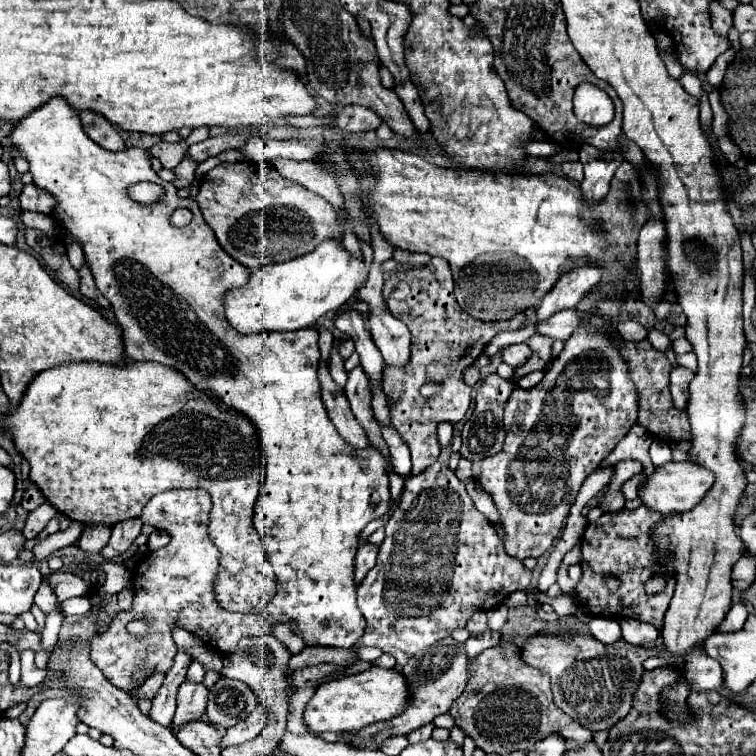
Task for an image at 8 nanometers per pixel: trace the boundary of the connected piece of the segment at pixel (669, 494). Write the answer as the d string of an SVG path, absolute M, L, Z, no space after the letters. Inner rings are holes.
M670 461L656 469L656 473L648 479L644 489L640 491L640 497L644 499L646 507L656 509L664 515L674 515L674 513L684 513L684 511L690 511L692 507L696 507L704 499L704 495L712 487L712 483L714 483L714 475L708 469L700 467L698 463Z

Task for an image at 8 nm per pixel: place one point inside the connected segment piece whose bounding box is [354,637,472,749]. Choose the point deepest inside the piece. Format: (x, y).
(436, 677)

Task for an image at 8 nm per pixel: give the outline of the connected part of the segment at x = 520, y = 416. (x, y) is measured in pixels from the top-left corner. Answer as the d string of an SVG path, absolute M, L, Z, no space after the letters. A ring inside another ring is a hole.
M582 323L566 341L564 351L554 359L542 383L532 389L514 387L504 409L506 441L500 453L474 463L474 479L496 503L506 531L506 553L518 561L542 557L558 539L570 507L584 479L600 465L616 443L630 431L638 417L638 393L628 379L626 363L620 357L614 337L604 329Z

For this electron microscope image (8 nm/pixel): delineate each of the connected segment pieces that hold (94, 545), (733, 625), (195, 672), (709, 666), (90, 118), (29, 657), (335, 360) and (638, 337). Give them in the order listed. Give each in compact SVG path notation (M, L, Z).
M86 525L80 539L78 539L78 547L86 553L98 553L106 547L110 539L110 529L102 527L102 525Z
M744 603L732 605L732 609L724 617L722 627L718 629L718 633L734 633L734 631L740 631L742 625L744 625L744 621L746 621L746 617L748 617L748 611L746 611Z
M194 661L194 663L188 667L188 677L186 677L186 681L192 681L192 683L202 683L204 675L206 675L204 667L202 667L200 663L196 663L196 661Z
M696 647L686 655L684 679L690 685L690 691L716 691L722 687L722 669L716 659L708 657L704 649Z
M82 111L80 121L82 121L84 133L86 133L94 143L98 143L100 147L104 147L104 149L108 149L108 151L124 151L124 149L126 149L122 137L120 137L118 131L114 129L114 125L110 125L102 115L92 113L92 111Z
M27 649L20 653L21 684L25 687L35 687L42 683L47 675L45 670L37 669L34 665L34 651Z
M334 345L334 349L332 349L332 357L330 357L330 375L332 375L334 383L336 383L340 389L344 389L348 373L344 371L344 359L338 355L336 347L338 347L338 345Z
M620 321L618 323L618 333L622 335L624 341L642 341L642 339L646 339L648 331L638 321Z

